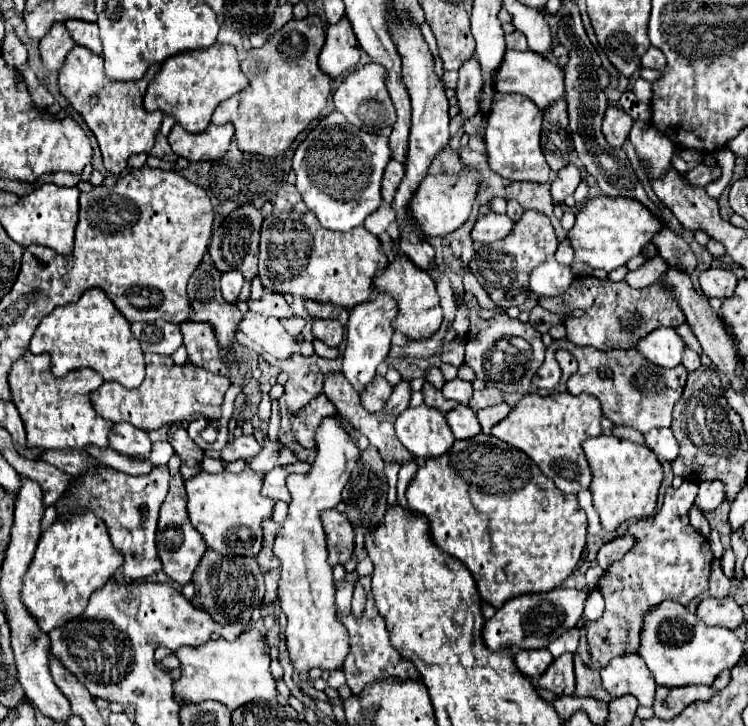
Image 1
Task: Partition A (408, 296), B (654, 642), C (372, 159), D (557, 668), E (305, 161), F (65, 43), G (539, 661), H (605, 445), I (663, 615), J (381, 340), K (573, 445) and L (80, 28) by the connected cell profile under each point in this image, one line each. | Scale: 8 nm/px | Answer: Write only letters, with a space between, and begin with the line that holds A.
A
B I
C E
D
F
G
H
J
K
L

